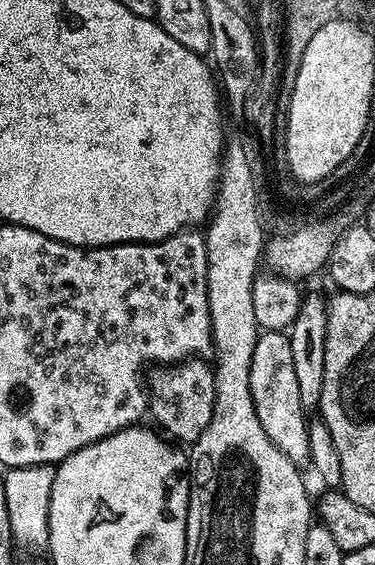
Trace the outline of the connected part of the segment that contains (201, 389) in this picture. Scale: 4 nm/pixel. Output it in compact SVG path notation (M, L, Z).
M195 357L176 364L165 364L154 369L153 379L148 379L147 393L151 418L153 414L154 420L158 422L156 425L178 443L196 442L207 428L207 424L211 424L211 416L215 412L215 380L213 366L205 362L208 361Z

